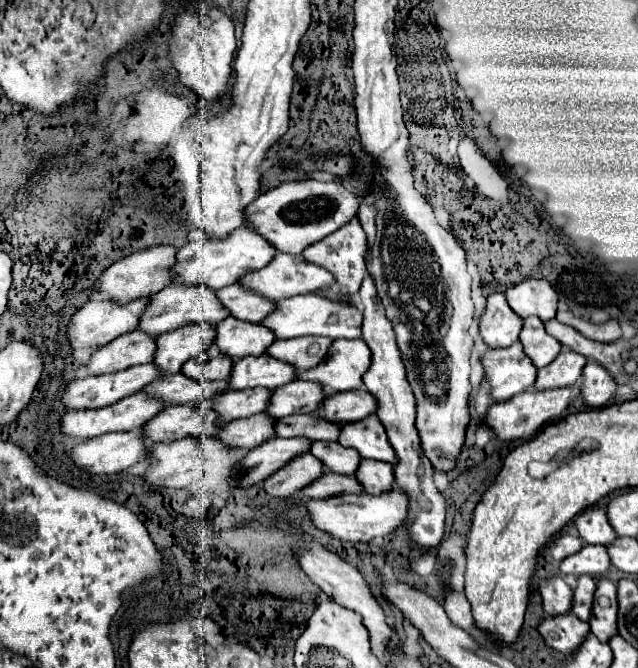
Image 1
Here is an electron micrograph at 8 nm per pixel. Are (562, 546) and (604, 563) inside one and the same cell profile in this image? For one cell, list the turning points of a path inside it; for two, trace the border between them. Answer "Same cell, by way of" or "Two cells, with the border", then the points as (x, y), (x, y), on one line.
Two cells, with the border (557, 564), (561, 561), (564, 561), (565, 557), (568, 557), (569, 555), (573, 555), (573, 553), (580, 551), (581, 547), (583, 547), (584, 544)

